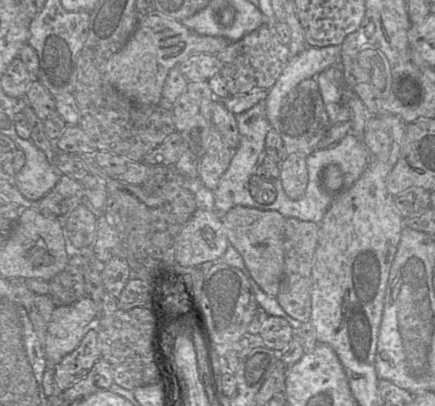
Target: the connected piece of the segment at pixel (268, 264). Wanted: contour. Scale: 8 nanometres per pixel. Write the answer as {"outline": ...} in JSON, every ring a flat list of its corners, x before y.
{"outline":[[235,206,221,219,229,244,244,260,245,266,260,288,276,297,284,271,284,226,286,218,278,211]]}

